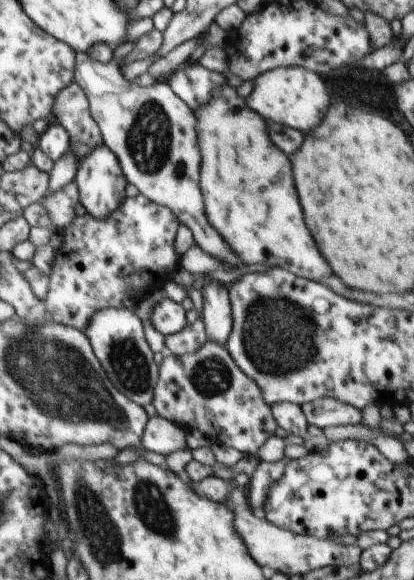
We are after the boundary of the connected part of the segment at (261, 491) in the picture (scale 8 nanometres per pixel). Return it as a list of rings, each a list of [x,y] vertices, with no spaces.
[[[284,457],[280,461],[259,461],[257,464],[246,490],[249,505],[254,514],[259,516],[262,515],[263,504],[266,500],[266,496],[268,496],[270,487],[273,482],[280,480],[280,477],[285,471],[285,464],[289,460],[290,459]]]

